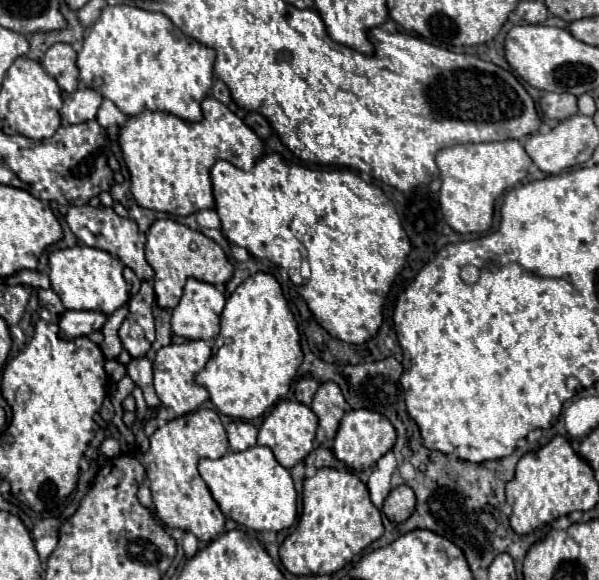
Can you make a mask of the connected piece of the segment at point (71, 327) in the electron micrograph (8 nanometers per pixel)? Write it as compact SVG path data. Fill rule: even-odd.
M68 310L62 314L58 326L60 326L60 334L70 340L78 336L88 336L100 330L106 320L108 320L108 314L98 310Z

